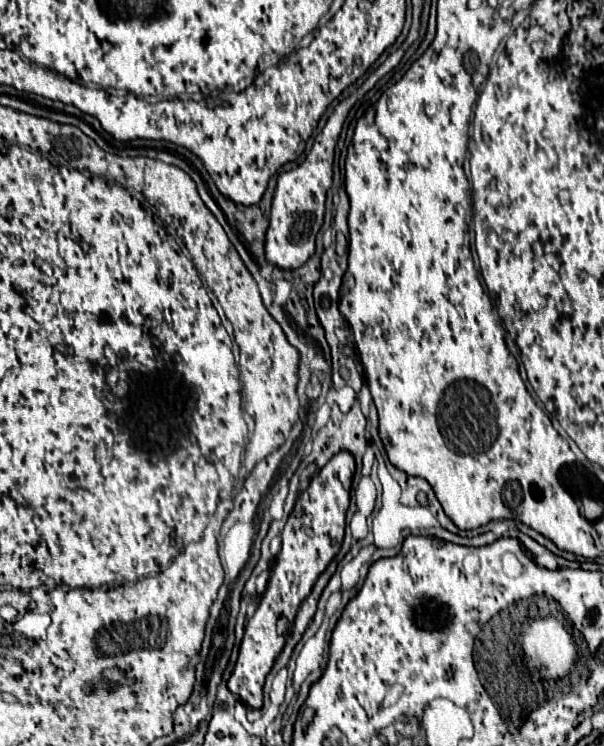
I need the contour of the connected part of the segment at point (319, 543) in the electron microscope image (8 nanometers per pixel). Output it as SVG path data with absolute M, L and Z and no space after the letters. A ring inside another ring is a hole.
M349 452L335 454L311 480L309 488L301 492L293 512L287 518L287 524L281 532L281 550L275 558L267 590L263 592L255 614L247 622L235 668L227 680L227 688L251 708L261 708L263 704L263 682L275 658L283 650L285 632L291 626L295 608L309 596L319 574L327 568L327 564L341 548L353 470L355 460Z

